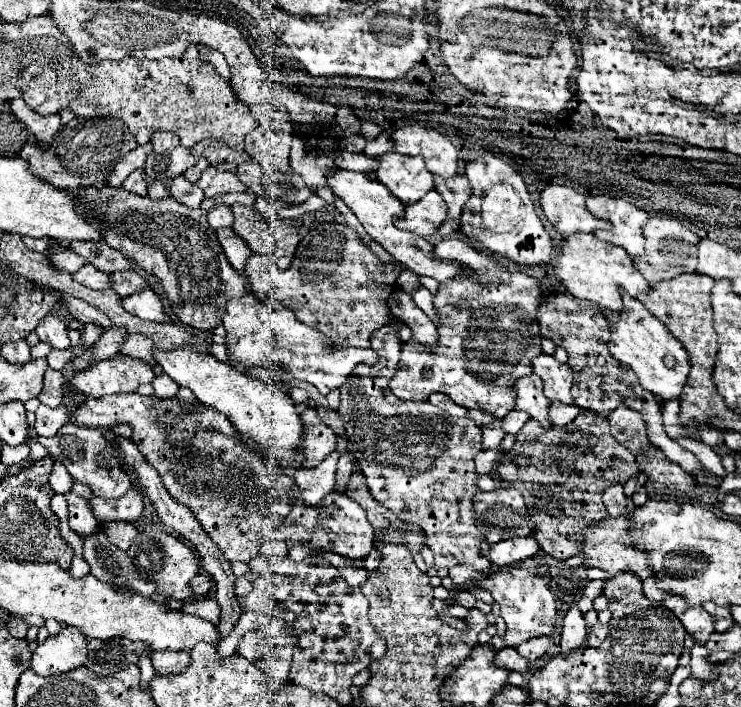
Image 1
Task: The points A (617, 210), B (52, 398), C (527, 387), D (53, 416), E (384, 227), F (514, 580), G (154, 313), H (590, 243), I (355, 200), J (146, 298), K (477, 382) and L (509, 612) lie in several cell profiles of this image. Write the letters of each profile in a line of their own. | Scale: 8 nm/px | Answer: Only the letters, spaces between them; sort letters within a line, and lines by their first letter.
A
B
C
D
E I
F L
G J
H
K

